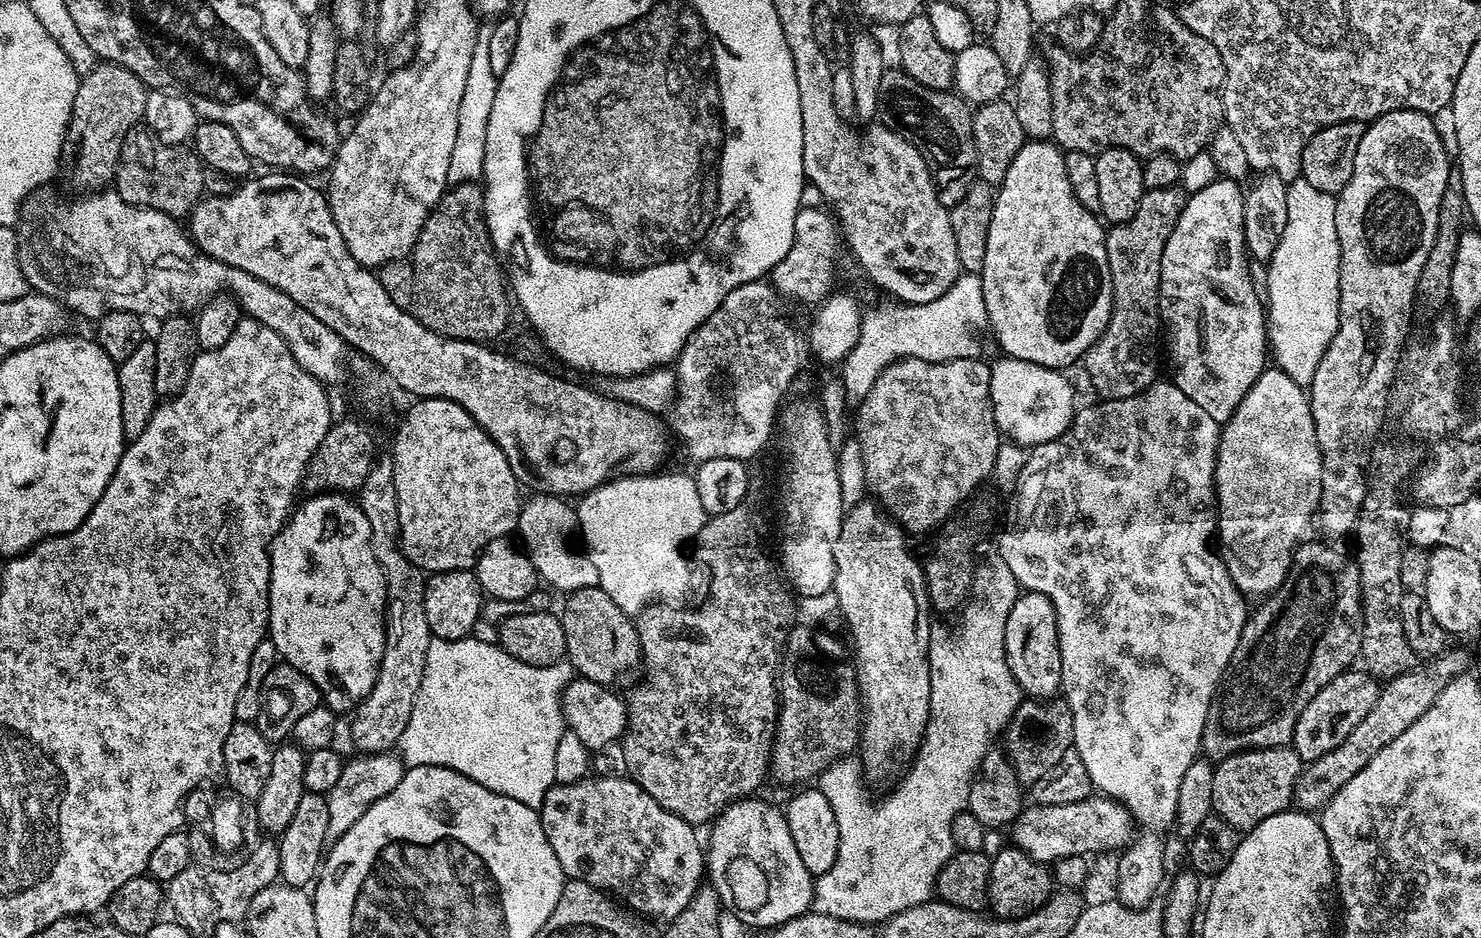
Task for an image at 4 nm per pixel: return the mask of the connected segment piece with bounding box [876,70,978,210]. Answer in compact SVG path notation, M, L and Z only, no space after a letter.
M885 70L882 74L882 82L878 82L878 102L876 103L876 116L879 123L888 128L891 132L896 132L906 142L910 142L922 154L922 158L928 163L928 171L932 173L935 181L938 202L942 206L951 210L966 195L966 190L970 190L973 180L977 179L976 171L976 147L972 137L972 113L967 100L956 95L955 91L930 90L930 86L922 86L922 82L914 82L902 70Z

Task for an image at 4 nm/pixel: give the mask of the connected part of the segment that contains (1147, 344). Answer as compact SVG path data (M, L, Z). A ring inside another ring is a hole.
M1183 187L1150 189L1145 191L1134 218L1125 224L1113 224L1104 237L1106 258L1110 262L1112 279L1112 313L1103 334L1088 347L1082 357L1082 365L1088 371L1088 380L1097 392L1097 397L1105 400L1130 398L1157 383L1156 371L1160 368L1160 344L1162 348L1162 317L1160 314L1160 279L1162 278L1162 250L1184 209L1186 193Z

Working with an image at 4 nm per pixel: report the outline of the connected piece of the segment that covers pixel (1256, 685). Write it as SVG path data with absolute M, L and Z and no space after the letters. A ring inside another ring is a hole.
M1304 542L1297 547L1296 553L1292 556L1292 568L1288 571L1288 579L1271 593L1263 601L1264 604L1260 609L1253 611L1249 615L1248 619L1244 622L1244 629L1240 635L1240 641L1238 646L1234 650L1234 654L1230 658L1230 662L1226 666L1226 670L1220 675L1220 684L1216 688L1216 694L1212 698L1212 705L1208 707L1208 717L1206 718L1206 726L1204 727L1204 733L1200 739L1200 746L1203 755L1207 757L1209 761L1219 762L1225 760L1228 756L1233 756L1236 752L1246 752L1249 748L1283 748L1291 745L1292 735L1294 734L1294 726L1298 722L1298 714L1302 714L1302 710L1306 710L1306 704L1292 704L1302 688L1302 682L1306 678L1306 672L1312 664L1312 658L1314 658L1314 652L1318 648L1318 644L1322 642L1322 638L1326 636L1326 632L1330 628L1344 628L1348 630L1348 624L1352 624L1352 616L1356 614L1356 608L1362 603L1360 599L1360 571L1356 565L1355 559L1351 555L1348 556L1344 552L1339 552L1336 548L1331 548L1328 544L1308 544Z

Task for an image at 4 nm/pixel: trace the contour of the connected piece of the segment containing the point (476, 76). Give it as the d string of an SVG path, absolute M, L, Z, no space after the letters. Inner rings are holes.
M477 39L474 58L470 58L470 74L466 74L466 90L462 90L462 106L458 106L458 134L454 138L454 154L450 154L449 185L470 184L484 175L486 126L490 122L490 106L494 106L497 83L498 77L490 70L488 41Z

